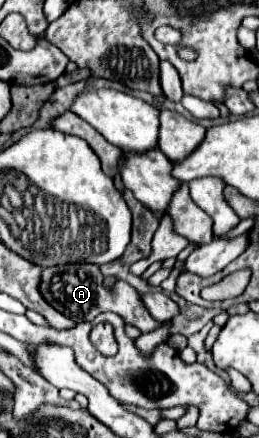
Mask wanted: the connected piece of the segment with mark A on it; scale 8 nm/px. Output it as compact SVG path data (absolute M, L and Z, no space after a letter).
M69 263L69 265L47 267L47 269L43 269L39 289L41 289L43 297L57 311L63 311L63 315L73 319L75 323L91 321L103 311L113 311L113 313L121 315L125 319L125 323L137 327L141 333L149 333L149 331L155 331L157 327L165 325L165 323L159 323L157 319L151 319L151 313L147 311L147 307L143 307L141 295L127 281L117 281L115 287L107 291L103 287L103 275L101 275L99 267L95 267L91 263Z

